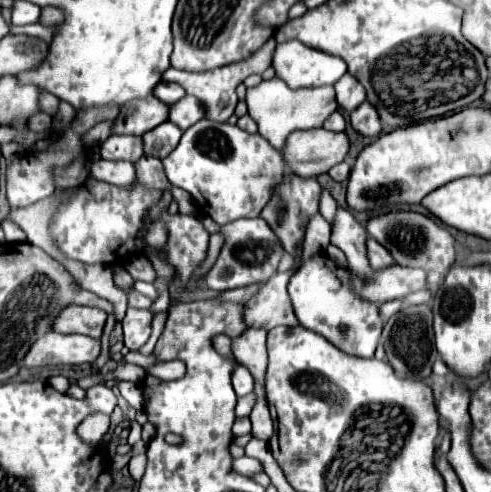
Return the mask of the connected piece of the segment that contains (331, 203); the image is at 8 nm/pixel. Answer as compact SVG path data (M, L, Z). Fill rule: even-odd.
M322 192L322 200L320 200L320 214L324 216L324 220L332 226L334 222L334 216L336 216L336 200L330 196L330 192Z

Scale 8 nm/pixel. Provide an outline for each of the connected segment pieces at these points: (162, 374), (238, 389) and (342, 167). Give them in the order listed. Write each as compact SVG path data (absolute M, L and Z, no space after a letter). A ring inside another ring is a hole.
M172 360L172 362L160 362L154 368L150 368L150 374L160 378L160 380L178 380L186 374L186 366L180 360Z
M238 364L232 372L232 386L234 386L234 392L238 396L244 396L244 394L254 390L254 378L242 364Z
M343 161L340 164L332 167L329 170L329 175L335 182L341 183L348 179L351 169L351 166Z

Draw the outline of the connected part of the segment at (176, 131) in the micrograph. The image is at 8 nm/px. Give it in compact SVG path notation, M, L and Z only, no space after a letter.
M172 122L160 124L160 128L154 128L152 132L146 132L142 136L144 154L162 160L178 146L180 136L182 136L182 130L176 124L172 124Z

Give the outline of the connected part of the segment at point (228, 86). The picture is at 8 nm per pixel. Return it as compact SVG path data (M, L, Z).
M270 36L268 42L264 42L262 48L258 48L256 52L252 52L246 60L242 62L236 62L236 64L228 64L228 66L222 66L222 68L216 68L212 72L204 72L204 74L192 74L192 72L184 72L184 70L178 70L178 68L168 68L162 76L162 80L166 82L176 82L180 84L186 94L192 94L196 96L202 106L204 106L204 112L206 112L206 118L208 120L214 120L214 122L226 122L232 114L234 114L234 108L238 104L238 96L236 96L236 86L240 82L246 80L246 76L250 74L262 74L270 64L272 64L272 50L276 46L276 40L274 36Z

